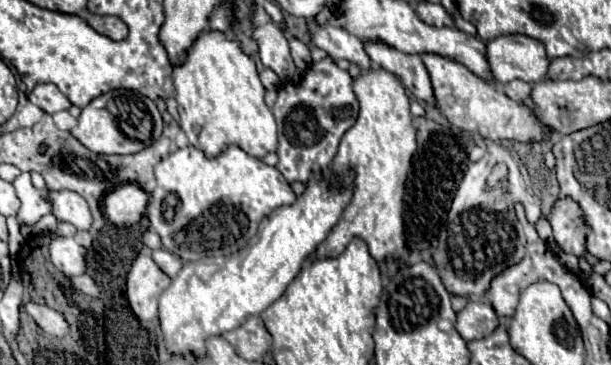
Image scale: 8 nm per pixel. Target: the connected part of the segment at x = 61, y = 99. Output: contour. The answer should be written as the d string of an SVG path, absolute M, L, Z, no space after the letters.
M45 83L45 85L37 85L31 95L29 101L37 107L41 107L45 113L57 113L61 109L69 109L71 101L53 85L53 83Z

